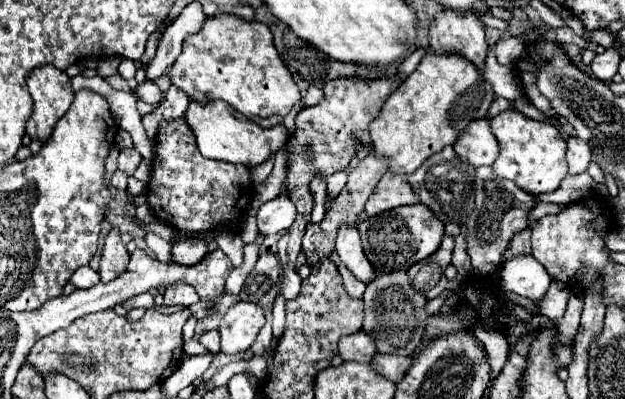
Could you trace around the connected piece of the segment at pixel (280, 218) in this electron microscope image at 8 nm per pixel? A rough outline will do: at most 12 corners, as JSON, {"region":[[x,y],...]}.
{"region":[[285,191],[263,203],[257,225],[263,235],[287,231],[295,205]]}

